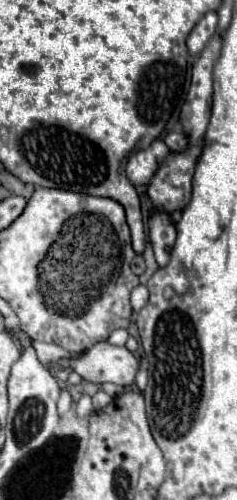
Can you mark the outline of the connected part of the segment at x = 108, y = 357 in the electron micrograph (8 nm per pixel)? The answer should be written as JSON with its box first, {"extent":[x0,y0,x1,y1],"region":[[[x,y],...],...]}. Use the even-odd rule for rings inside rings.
{"extent":[70,341,138,387],"region":[[[106,341],[88,349],[80,359],[70,359],[70,369],[82,375],[82,379],[92,383],[110,381],[122,387],[134,385],[138,367],[138,359],[126,347],[116,347]]]}

